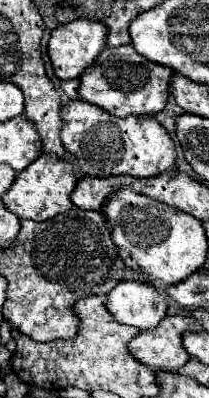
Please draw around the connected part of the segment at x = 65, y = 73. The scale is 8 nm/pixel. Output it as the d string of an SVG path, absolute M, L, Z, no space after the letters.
M79 18L69 24L61 24L53 30L51 40L49 40L49 58L55 68L55 76L59 80L75 80L83 74L85 68L89 68L99 52L107 46L107 28L103 22L89 20L89 18Z

